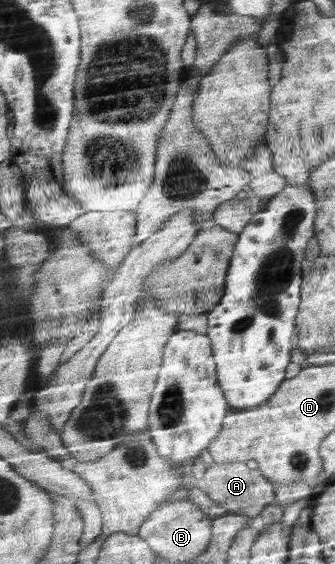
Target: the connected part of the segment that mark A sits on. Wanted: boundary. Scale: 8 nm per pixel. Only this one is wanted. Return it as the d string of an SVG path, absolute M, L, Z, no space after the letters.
M232 462L229 464L214 464L207 468L202 486L209 497L224 507L224 511L210 511L215 518L226 514L240 514L244 509L260 507L262 511L270 504L276 503L276 488L258 468L251 469L247 462Z

